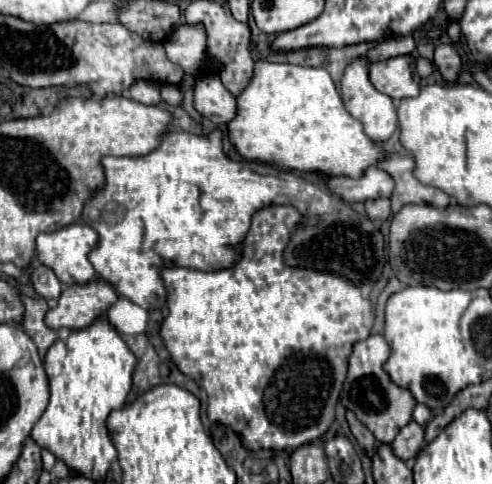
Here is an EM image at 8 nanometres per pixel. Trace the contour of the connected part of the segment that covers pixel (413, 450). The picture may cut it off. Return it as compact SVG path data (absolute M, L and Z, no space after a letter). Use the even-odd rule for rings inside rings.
M410 421L406 427L400 429L398 437L392 441L392 451L402 461L408 461L420 451L422 441L424 441L424 427L418 425L416 421Z

